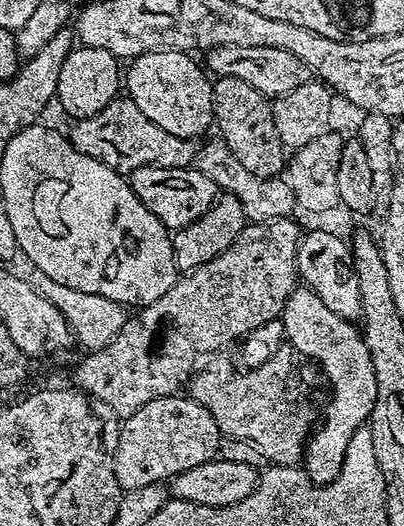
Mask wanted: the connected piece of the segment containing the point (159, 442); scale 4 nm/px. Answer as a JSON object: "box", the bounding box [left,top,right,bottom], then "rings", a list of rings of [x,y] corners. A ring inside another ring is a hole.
{"box":[111,396,222,491],"rings":[[[191,396],[180,397],[150,400],[134,416],[119,423],[120,435],[111,456],[121,491],[146,488],[146,484],[155,482],[167,483],[174,475],[186,472],[186,468],[198,468],[198,464],[211,462],[219,455],[222,435],[218,424],[214,424],[214,416]]]}

